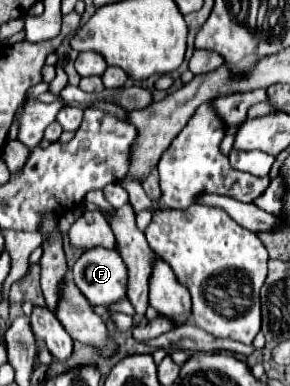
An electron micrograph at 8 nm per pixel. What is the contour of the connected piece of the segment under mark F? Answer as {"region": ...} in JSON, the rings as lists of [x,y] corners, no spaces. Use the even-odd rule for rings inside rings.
{"region":[[[86,249],[72,267],[72,281],[90,305],[110,305],[126,297],[126,267],[114,249]]]}

